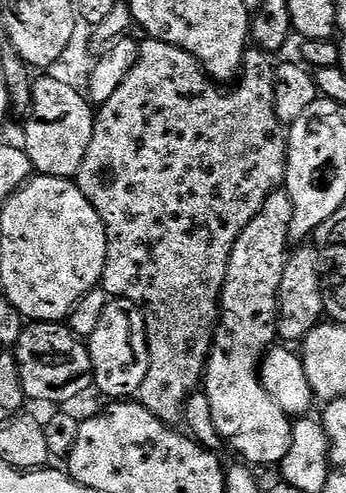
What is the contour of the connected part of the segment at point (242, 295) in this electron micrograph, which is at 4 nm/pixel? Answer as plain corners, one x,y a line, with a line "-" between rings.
276,192
268,196
261,212
253,216
241,232
237,244
231,253
229,268
223,285
223,297
219,312
220,323
215,332
215,341
212,343
211,355
207,358
205,371
205,393
208,396
209,408
212,409
213,424
220,439
227,440
228,444
240,454
244,463
252,467
275,466
288,461
291,457
293,444
292,419
265,392
261,377
261,367
265,355
272,346
276,345
279,333
279,289
283,269
287,267
289,257
289,243
291,242
291,225
293,224
293,204
286,192

